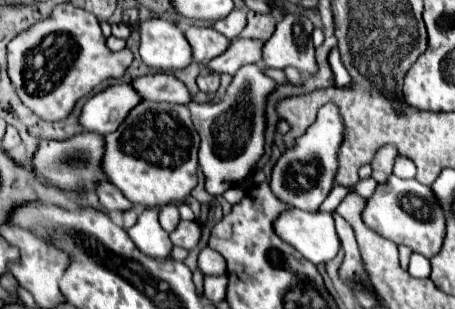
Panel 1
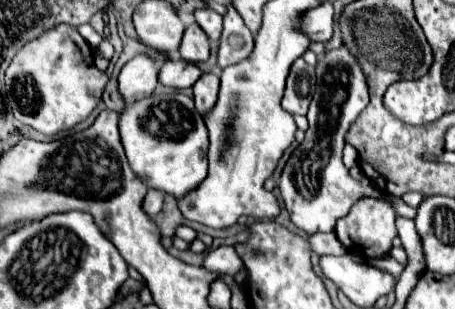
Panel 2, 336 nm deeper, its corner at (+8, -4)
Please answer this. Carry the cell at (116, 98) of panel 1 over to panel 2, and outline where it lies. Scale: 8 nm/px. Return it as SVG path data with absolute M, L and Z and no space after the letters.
M134 56L118 76L118 90L124 96L126 104L144 100L154 92L158 84L158 64L146 56Z

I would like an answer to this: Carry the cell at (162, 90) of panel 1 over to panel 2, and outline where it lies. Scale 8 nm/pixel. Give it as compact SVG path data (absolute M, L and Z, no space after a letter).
M166 60L160 70L160 82L170 88L190 88L200 78L200 68L186 60Z

